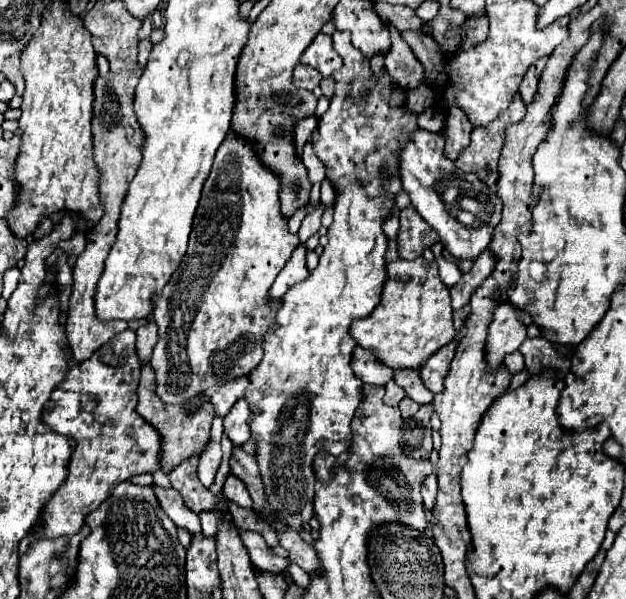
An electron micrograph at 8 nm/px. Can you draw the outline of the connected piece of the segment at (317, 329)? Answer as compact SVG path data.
M347 31L333 33L333 47L343 57L343 67L333 73L335 95L331 97L329 111L319 117L321 135L315 143L315 155L321 159L325 175L335 187L337 195L335 219L327 229L329 243L323 249L319 265L311 271L311 275L285 293L283 305L275 317L275 325L263 343L265 355L261 363L249 373L251 385L245 393L245 399L249 401L253 413L249 427L257 439L257 463L265 483L267 499L271 503L271 509L277 511L279 517L285 519L293 529L301 529L301 525L313 517L313 455L321 449L329 451L331 455L341 455L349 449L351 419L363 401L363 383L351 369L351 353L357 347L357 341L349 335L349 325L357 319L369 317L381 301L381 293L387 281L387 235L383 231L383 223L393 215L395 197L403 191L399 173L401 149L413 141L413 133L419 129L419 115L407 107L407 99L403 105L391 105L391 97L395 91L399 91L399 87L391 81L387 69L379 79L373 79L369 65L363 65L367 59L361 57L359 65L359 51L347 39Z

